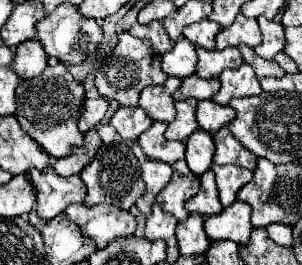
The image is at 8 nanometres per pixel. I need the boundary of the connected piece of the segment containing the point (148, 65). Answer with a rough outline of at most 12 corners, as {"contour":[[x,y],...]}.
{"contour":[[119,34],[95,70],[101,96],[137,106],[145,86],[163,84],[149,40]]}

